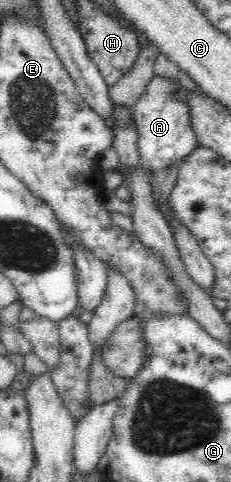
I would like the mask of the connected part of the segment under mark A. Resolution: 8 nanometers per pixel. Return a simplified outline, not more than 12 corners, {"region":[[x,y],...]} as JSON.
{"region":[[154,75],[133,104],[139,166],[198,144],[181,85]]}

